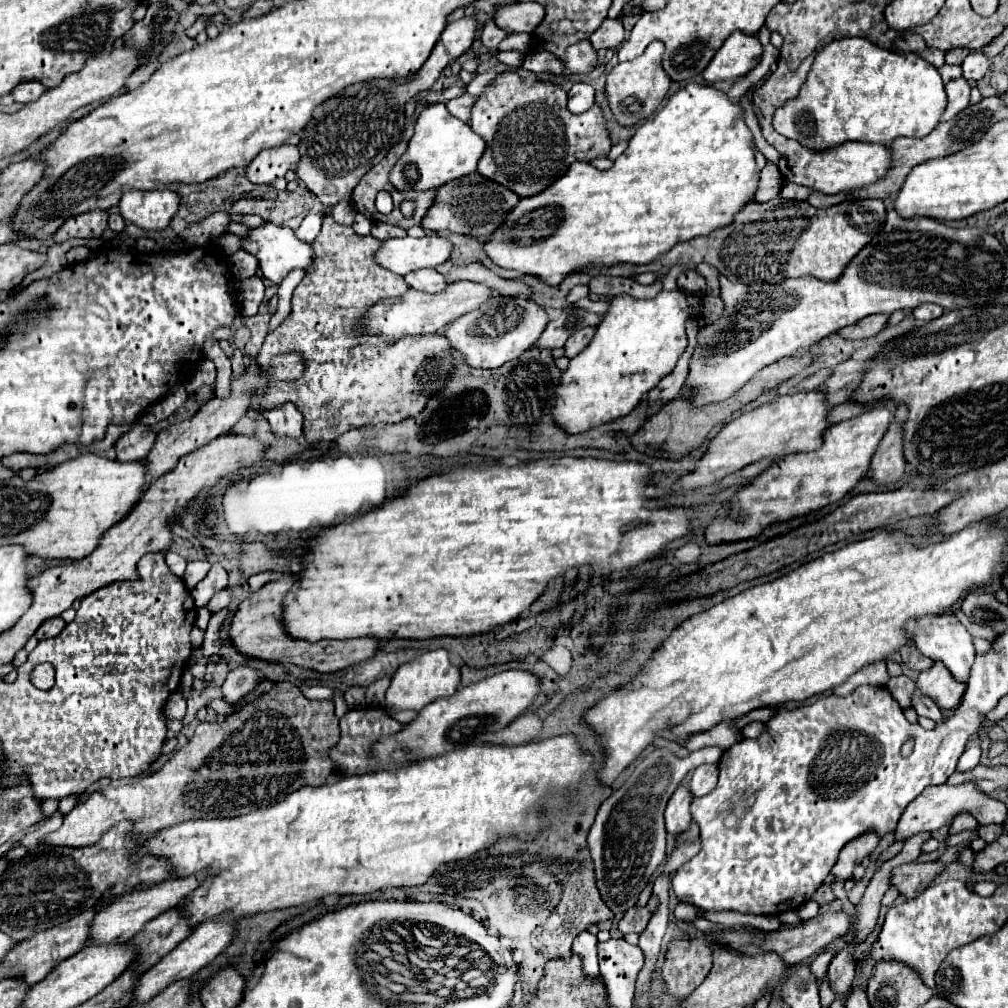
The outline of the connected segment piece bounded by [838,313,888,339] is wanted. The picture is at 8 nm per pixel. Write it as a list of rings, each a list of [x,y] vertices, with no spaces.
[[[882,313],[872,315],[872,317],[864,317],[856,325],[848,325],[848,327],[840,329],[838,333],[844,339],[864,339],[864,337],[872,337],[872,335],[876,335],[878,331],[882,331],[886,327],[886,319],[888,319],[888,315],[882,315]]]

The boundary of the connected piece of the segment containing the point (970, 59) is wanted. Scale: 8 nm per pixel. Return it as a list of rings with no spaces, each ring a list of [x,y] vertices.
[[[970,51],[968,57],[962,63],[962,71],[964,71],[964,79],[982,79],[990,67],[992,67],[992,57],[986,57],[982,51]]]

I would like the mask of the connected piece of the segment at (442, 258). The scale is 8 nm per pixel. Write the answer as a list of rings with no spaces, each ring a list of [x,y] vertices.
[[[432,231],[424,237],[400,237],[400,239],[386,239],[376,253],[376,261],[398,275],[406,275],[416,269],[424,267],[438,267],[450,259],[454,245],[442,237],[440,233]]]

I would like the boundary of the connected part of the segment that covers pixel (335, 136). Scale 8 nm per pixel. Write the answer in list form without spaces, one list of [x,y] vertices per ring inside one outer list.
[[[476,15],[448,23],[420,73],[406,79],[374,79],[350,85],[338,97],[332,97],[314,109],[312,121],[300,133],[302,143],[298,149],[302,157],[296,167],[296,175],[312,193],[316,193],[324,207],[334,207],[342,199],[350,199],[352,189],[360,183],[360,177],[382,161],[388,149],[402,139],[406,101],[416,97],[420,91],[430,89],[444,67],[472,47],[476,29]]]

